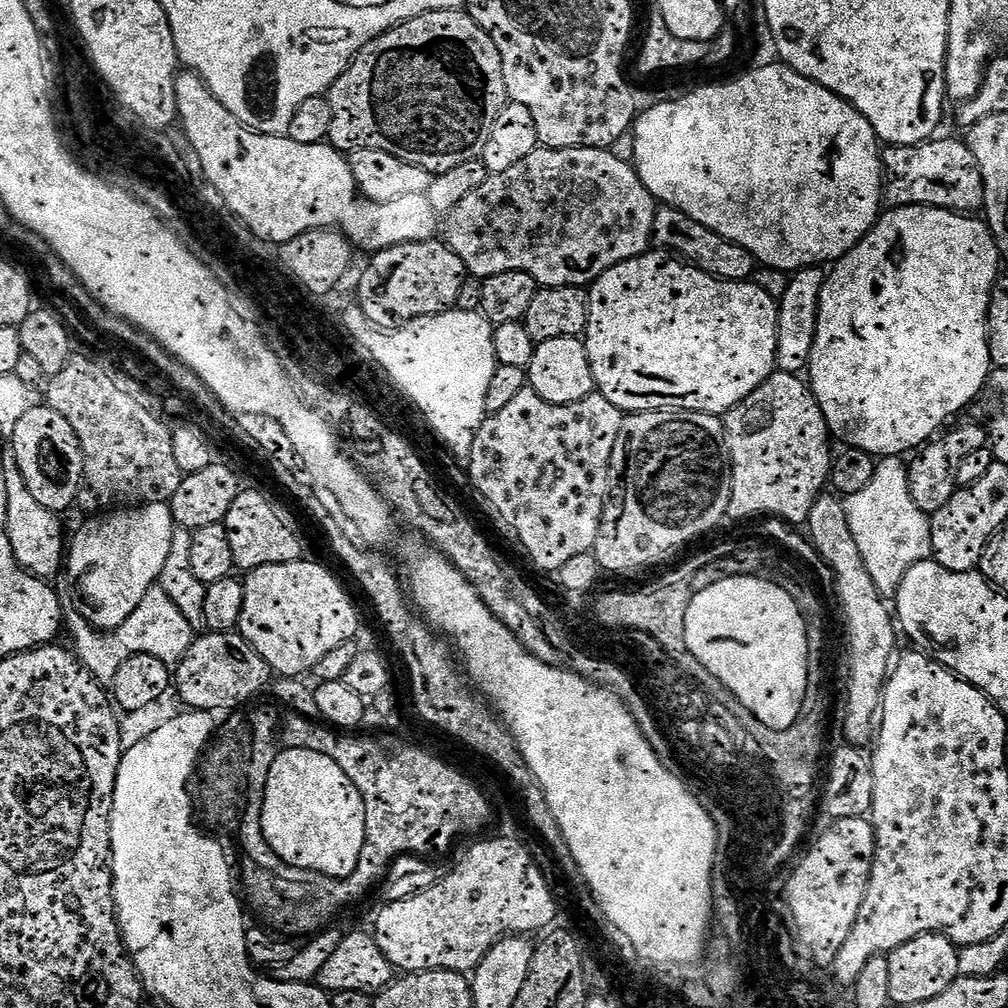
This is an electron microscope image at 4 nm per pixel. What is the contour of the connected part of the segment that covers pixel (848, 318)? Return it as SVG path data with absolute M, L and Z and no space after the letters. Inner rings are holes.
M906 204L885 211L872 225L870 231L857 244L835 261L833 272L827 273L820 290L820 305L816 315L814 350L810 350L810 362L806 369L807 379L818 406L828 423L829 433L845 445L861 448L871 456L900 456L911 453L928 443L945 427L944 420L960 412L980 391L985 390L994 369L988 345L988 304L992 288L998 281L996 271L1002 267L996 239L983 219L972 214L951 212L945 208L931 208L929 204Z

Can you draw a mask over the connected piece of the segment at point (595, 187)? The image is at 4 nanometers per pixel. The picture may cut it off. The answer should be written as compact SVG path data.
M537 146L530 154L526 154L526 158L514 162L514 166L501 172L491 173L480 186L470 190L470 194L466 194L466 198L462 198L462 202L458 202L458 206L454 206L452 212L447 213L445 220L448 221L445 224L443 221L442 224L443 243L447 244L450 250L454 250L454 254L458 254L458 258L462 258L465 273L472 278L487 278L503 272L525 272L530 274L530 278L536 280L540 288L573 288L591 285L592 281L597 280L606 270L649 251L650 245L653 243L652 226L656 217L658 201L652 197L650 190L646 190L646 186L642 186L636 169L632 167L631 163L625 157L623 160L622 157L615 156L614 153L615 151L607 148L546 148Z

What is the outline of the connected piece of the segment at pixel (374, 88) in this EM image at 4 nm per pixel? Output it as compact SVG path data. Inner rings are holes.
M446 9L442 11L428 11L416 15L412 19L404 20L395 27L384 32L376 40L362 46L361 50L352 59L352 63L342 75L333 82L326 93L331 116L329 118L329 130L327 143L331 144L341 154L351 153L357 148L369 148L379 152L388 152L392 156L402 158L412 165L424 169L429 174L439 174L446 170L454 170L456 164L461 164L468 155L479 145L485 119L491 120L501 111L506 102L504 79L501 74L501 56L498 48L488 34L476 22L471 15L463 9Z

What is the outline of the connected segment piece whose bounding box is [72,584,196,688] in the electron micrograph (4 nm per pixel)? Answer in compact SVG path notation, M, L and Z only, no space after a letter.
M159 584L146 592L137 609L126 618L122 626L111 629L103 635L104 638L98 637L101 635L96 634L95 628L88 621L78 630L78 634L80 640L72 646L74 654L84 668L105 688L111 687L115 682L118 670L122 668L122 662L140 653L158 658L165 666L178 664L187 654L196 637L192 624L178 606L170 601L170 596Z

